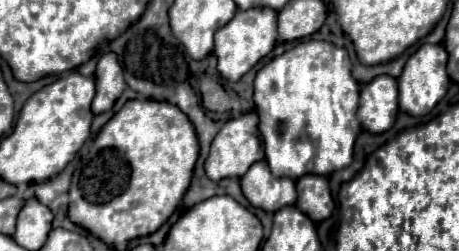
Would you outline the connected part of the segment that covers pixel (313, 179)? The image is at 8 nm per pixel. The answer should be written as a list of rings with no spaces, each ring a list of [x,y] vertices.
[[[306,174],[296,180],[296,190],[298,190],[296,206],[308,218],[312,218],[314,222],[322,222],[322,220],[326,220],[324,216],[332,214],[334,200],[332,200],[326,176]]]

